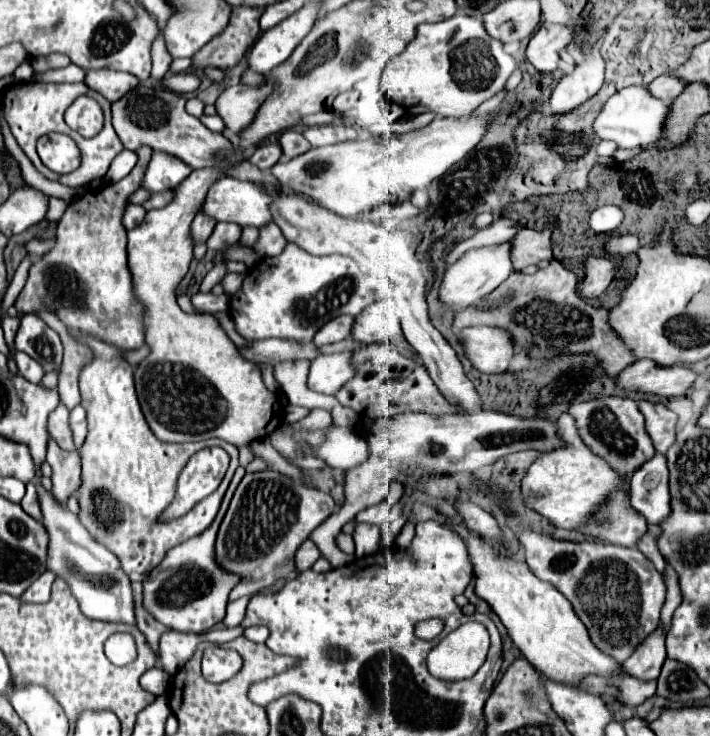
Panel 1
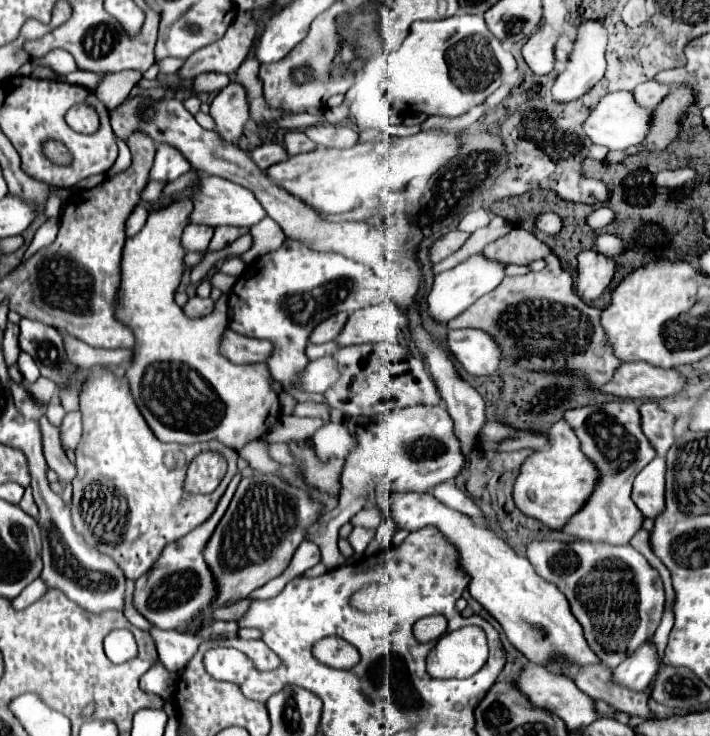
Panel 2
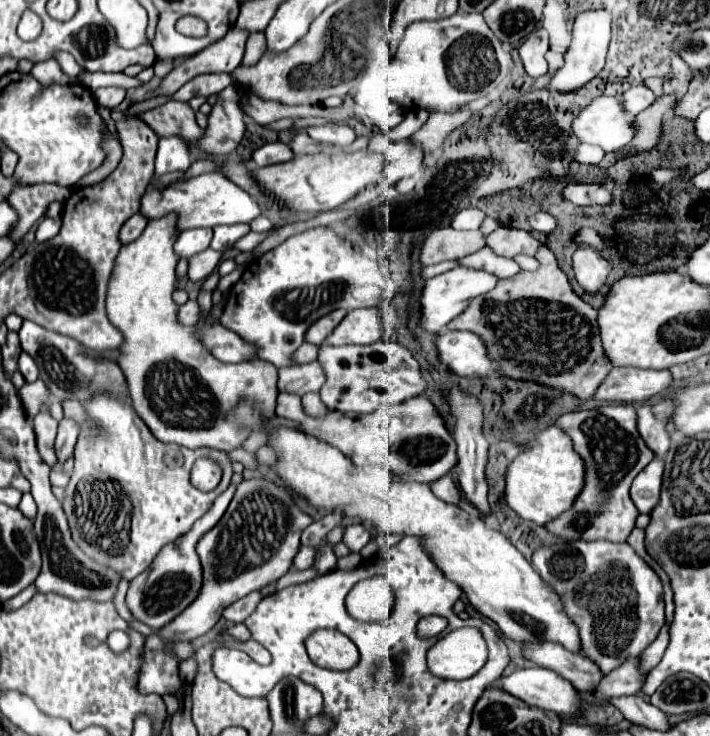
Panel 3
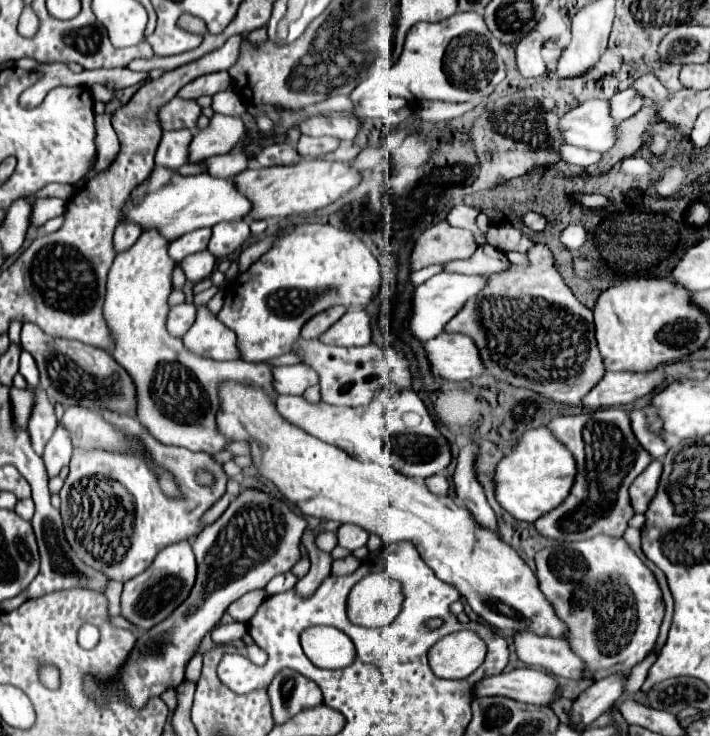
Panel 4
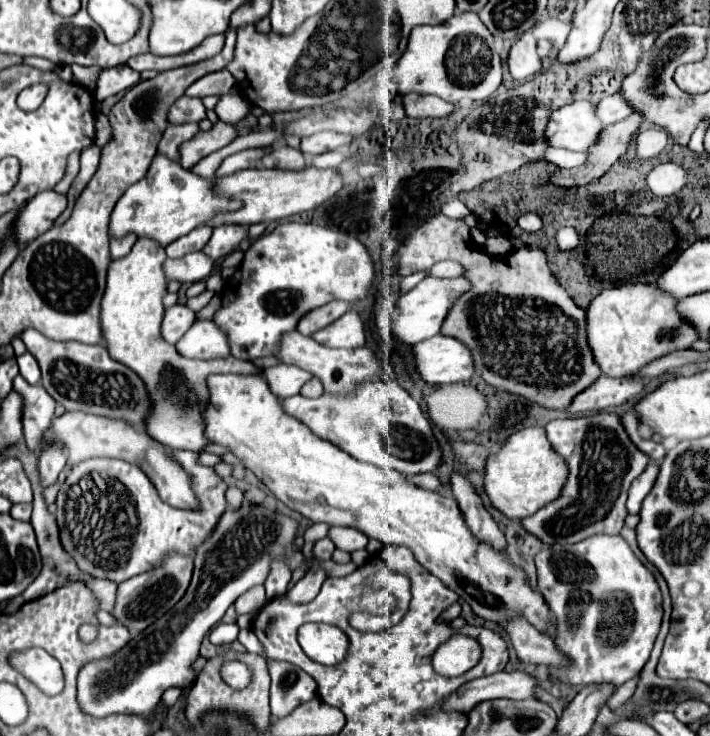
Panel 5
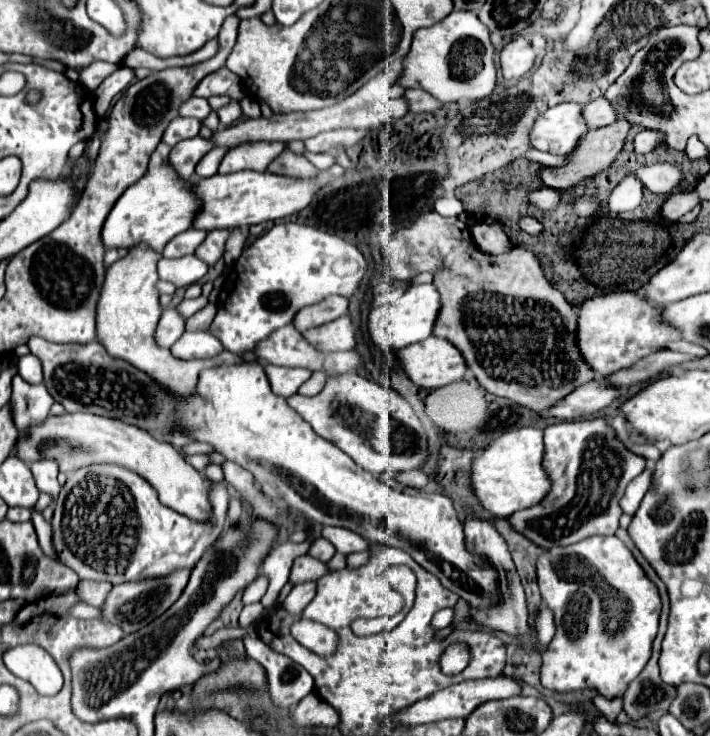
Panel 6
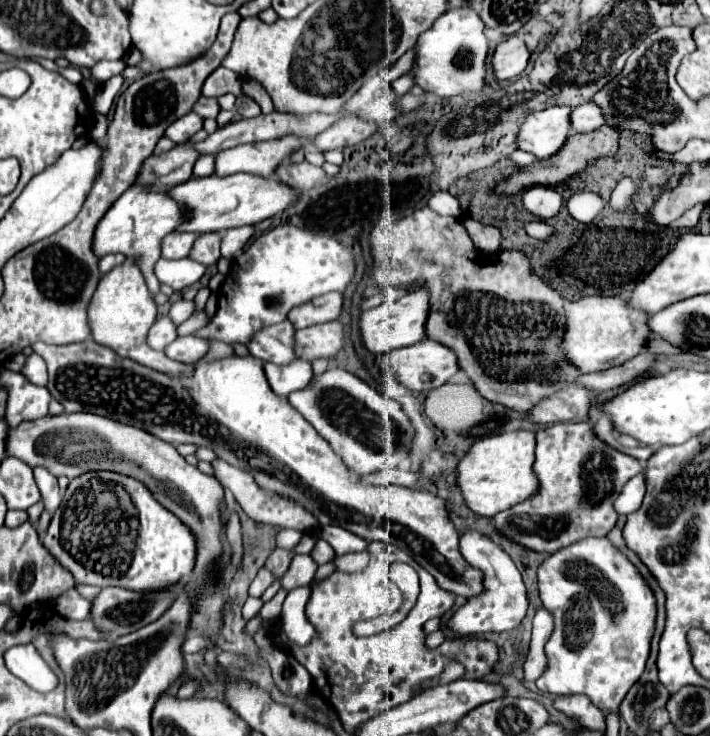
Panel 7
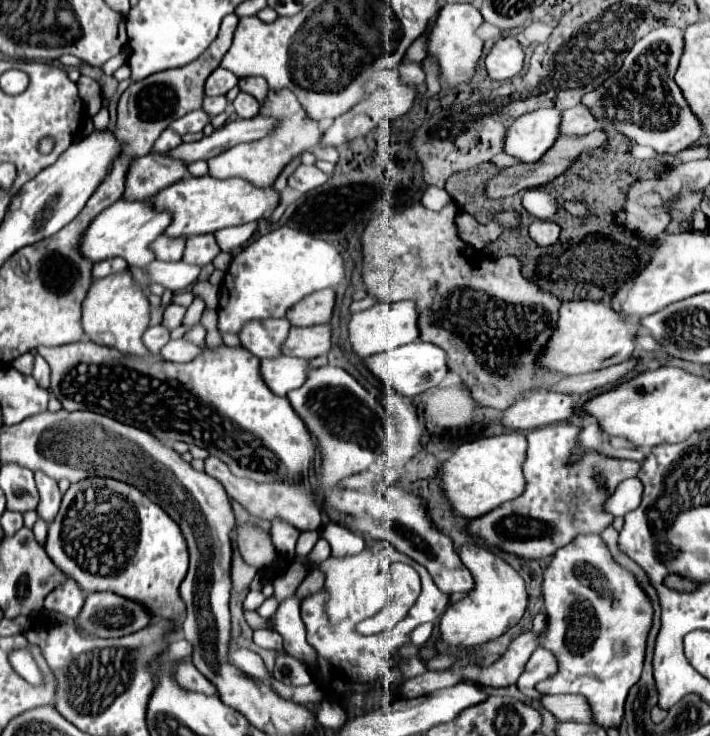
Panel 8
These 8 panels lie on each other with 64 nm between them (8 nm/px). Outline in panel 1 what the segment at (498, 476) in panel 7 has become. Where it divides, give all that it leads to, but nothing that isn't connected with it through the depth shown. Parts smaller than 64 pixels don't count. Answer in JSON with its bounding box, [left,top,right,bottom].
[520,412,620,530]

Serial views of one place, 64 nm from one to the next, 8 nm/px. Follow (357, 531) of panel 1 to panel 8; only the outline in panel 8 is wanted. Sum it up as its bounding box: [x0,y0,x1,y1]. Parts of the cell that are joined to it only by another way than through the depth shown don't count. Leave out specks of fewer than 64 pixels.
[320,524,366,558]

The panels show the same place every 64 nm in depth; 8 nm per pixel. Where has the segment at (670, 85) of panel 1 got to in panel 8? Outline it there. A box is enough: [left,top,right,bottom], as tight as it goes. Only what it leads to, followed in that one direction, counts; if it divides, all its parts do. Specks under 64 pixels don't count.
[558,104,596,136]

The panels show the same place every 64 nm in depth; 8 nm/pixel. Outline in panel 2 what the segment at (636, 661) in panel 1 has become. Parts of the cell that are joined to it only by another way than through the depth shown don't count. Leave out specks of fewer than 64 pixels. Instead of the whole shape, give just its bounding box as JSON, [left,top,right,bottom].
[612,642,660,690]

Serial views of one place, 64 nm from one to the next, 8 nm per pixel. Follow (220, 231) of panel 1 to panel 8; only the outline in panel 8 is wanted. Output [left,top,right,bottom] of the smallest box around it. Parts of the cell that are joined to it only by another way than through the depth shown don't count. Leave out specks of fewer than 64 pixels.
[184,234,220,266]

